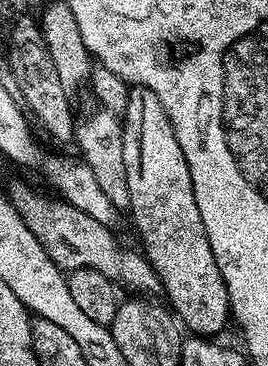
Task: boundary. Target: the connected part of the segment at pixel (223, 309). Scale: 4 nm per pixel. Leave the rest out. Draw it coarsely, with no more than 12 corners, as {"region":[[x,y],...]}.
{"region":[[161,100],[121,115],[129,215],[176,319],[219,336],[225,280]]}

